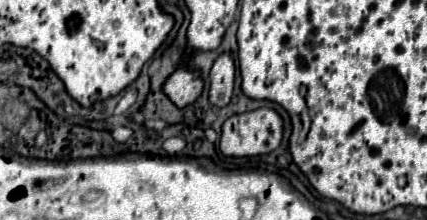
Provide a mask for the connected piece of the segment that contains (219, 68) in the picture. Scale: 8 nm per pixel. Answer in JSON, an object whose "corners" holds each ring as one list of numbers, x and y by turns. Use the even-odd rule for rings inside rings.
{"corners":[[221,53,209,73,209,101,217,107,225,107,231,101,235,85,235,61,231,53]]}

